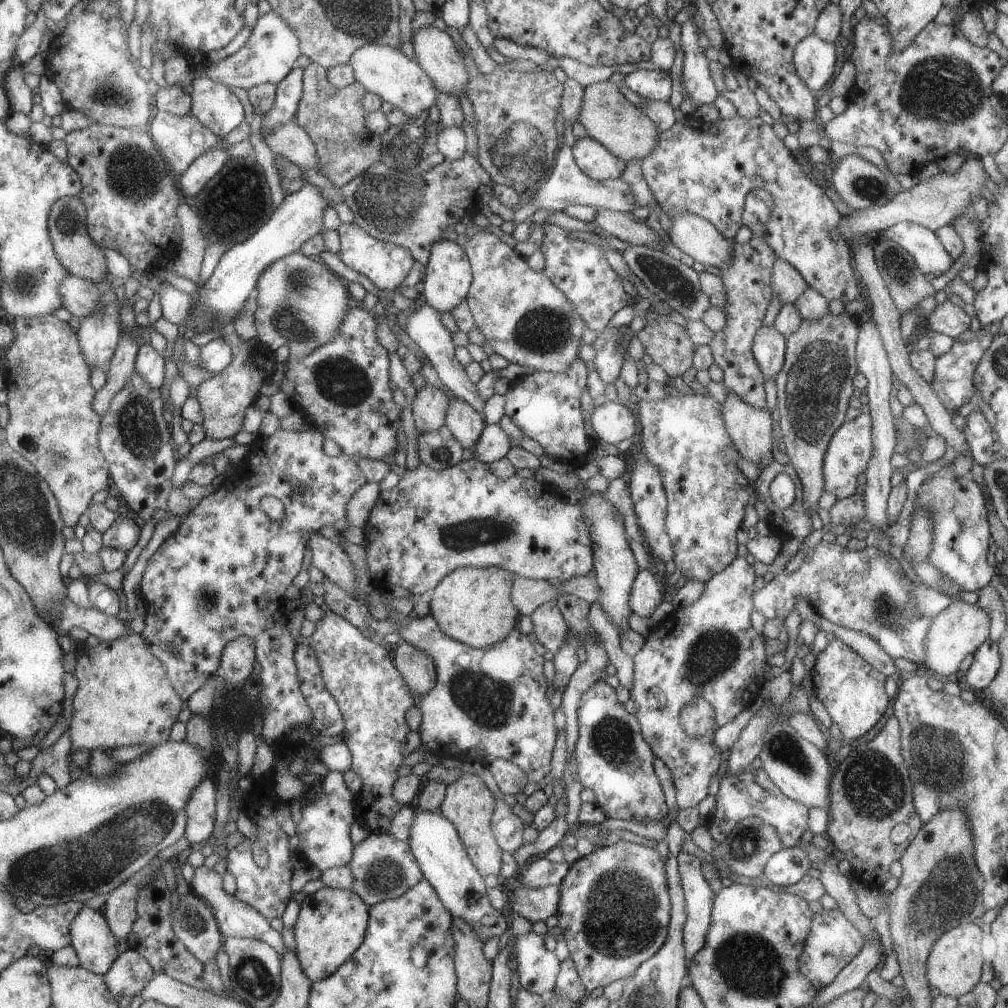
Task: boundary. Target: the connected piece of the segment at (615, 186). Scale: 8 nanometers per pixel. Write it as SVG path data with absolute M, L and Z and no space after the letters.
M565 141L561 144L561 148L559 148L556 154L554 167L550 175L545 179L545 182L541 182L541 184L537 186L537 192L528 202L538 204L539 208L549 210L563 210L569 205L582 204L597 209L629 213L630 210L638 207L630 186L620 178L596 181L589 178L584 172L581 172L575 164L572 147L569 147Z

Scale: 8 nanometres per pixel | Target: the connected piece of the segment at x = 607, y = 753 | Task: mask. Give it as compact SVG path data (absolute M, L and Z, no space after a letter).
M603 680L595 681L577 703L578 737L573 750L578 778L583 788L594 792L594 803L605 817L636 820L661 820L668 809L663 792L653 773L654 754L643 740L640 724L617 701L615 691Z

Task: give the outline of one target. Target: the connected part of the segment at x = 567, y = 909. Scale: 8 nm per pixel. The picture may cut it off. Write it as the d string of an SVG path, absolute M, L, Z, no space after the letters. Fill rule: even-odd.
M618 841L603 845L573 861L558 885L557 926L561 929L576 973L588 993L609 983L626 980L635 969L654 955L666 937L670 917L670 898L664 860L651 843Z

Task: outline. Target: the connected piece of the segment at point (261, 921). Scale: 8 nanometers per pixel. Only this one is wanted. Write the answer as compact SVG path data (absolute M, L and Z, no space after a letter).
M204 865L193 869L189 888L200 896L210 907L218 924L219 932L224 937L256 938L272 946L279 956L283 954L285 946L281 933L269 926L268 920L257 912L251 905L241 902L235 895L225 893L221 887L221 875Z

